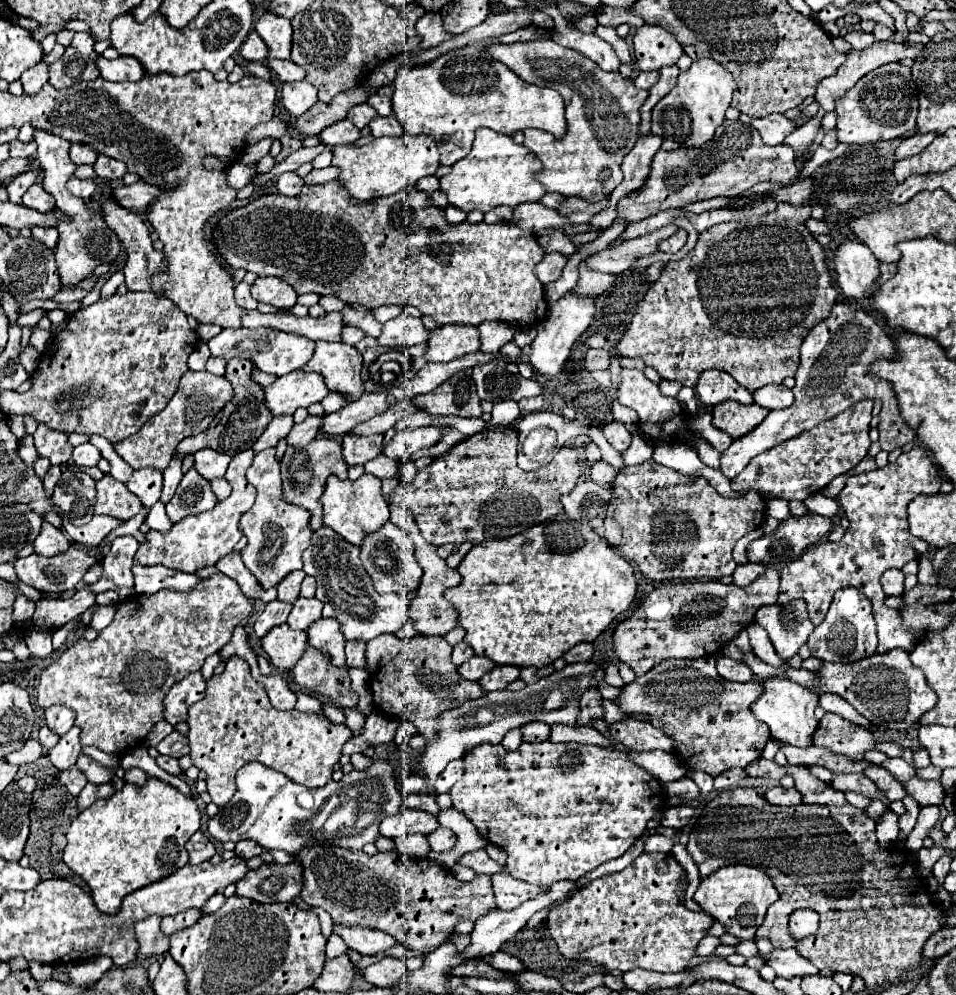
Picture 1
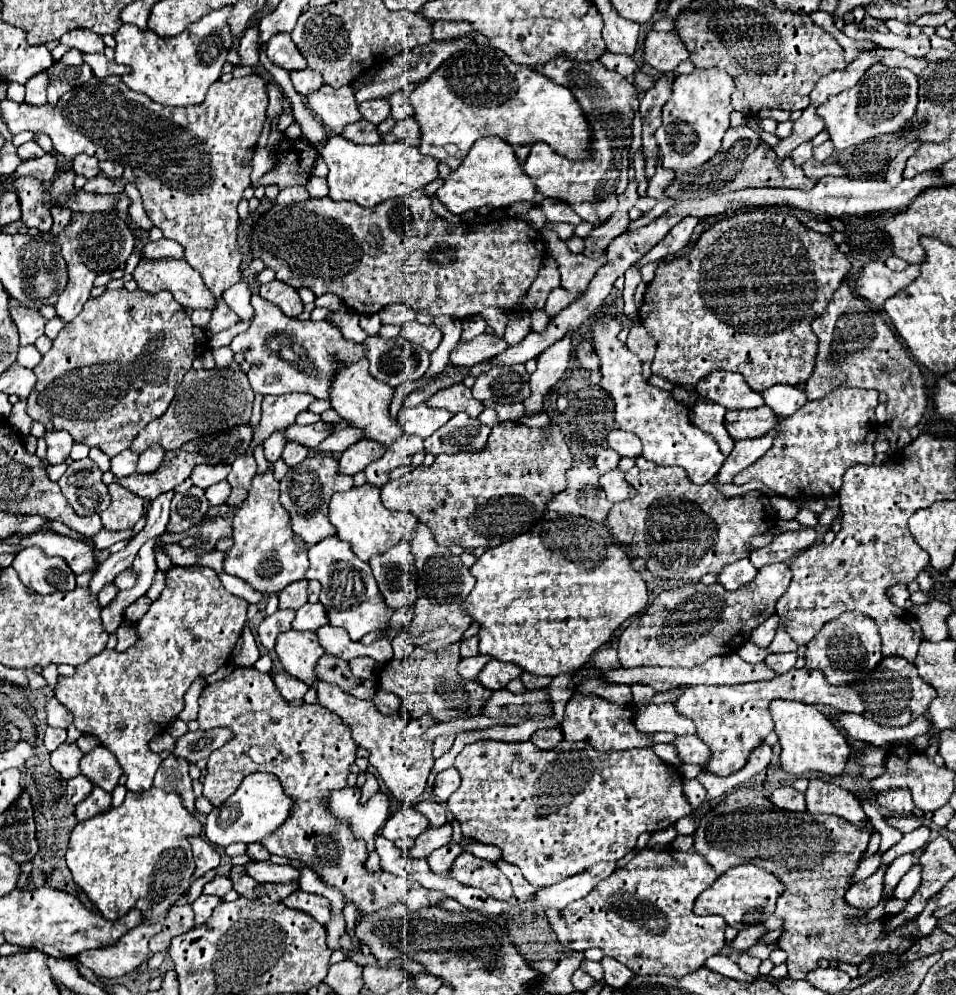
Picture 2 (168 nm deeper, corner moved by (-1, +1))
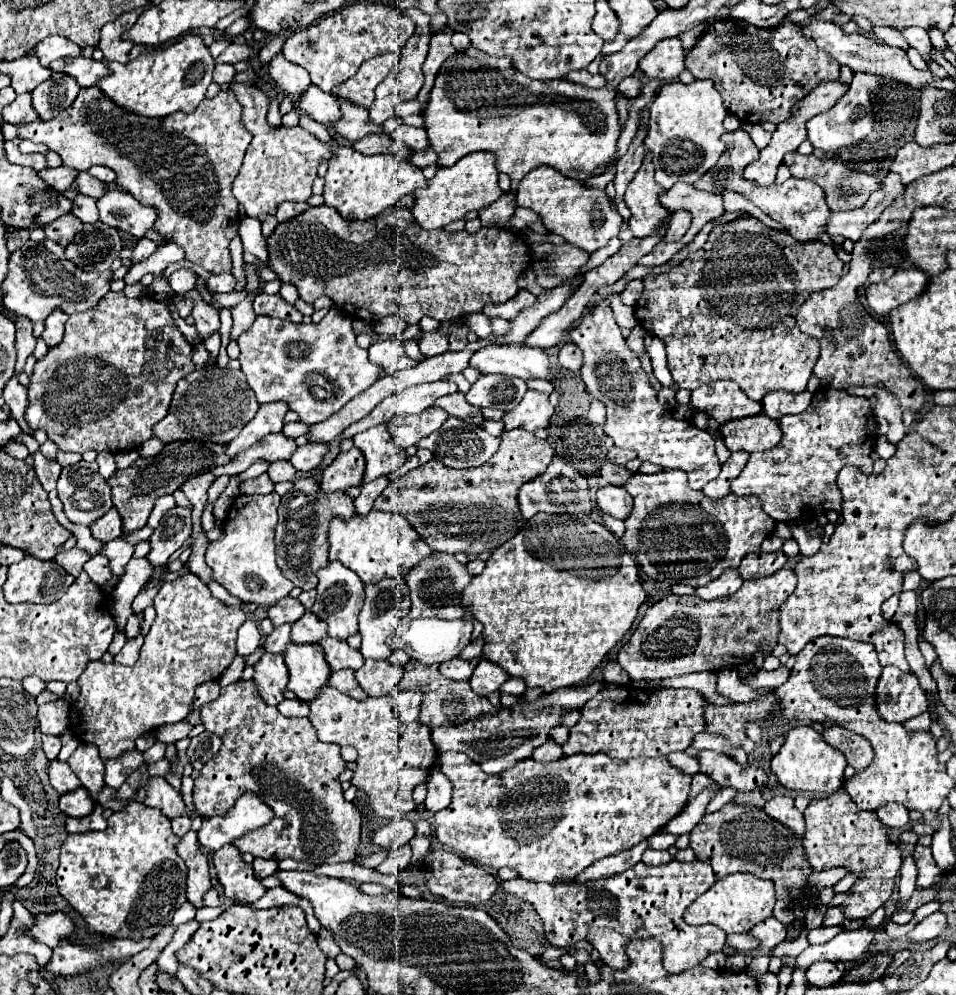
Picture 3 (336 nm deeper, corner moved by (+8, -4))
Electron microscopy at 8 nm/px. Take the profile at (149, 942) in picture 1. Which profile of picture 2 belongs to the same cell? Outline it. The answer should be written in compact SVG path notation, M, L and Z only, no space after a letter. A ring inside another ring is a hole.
M141 923L141 925L133 927L131 931L127 931L115 945L83 951L83 953L75 955L75 959L81 965L89 967L97 977L121 977L121 975L127 975L129 971L133 971L135 967L139 967L143 961L147 961L151 957L151 951L149 951L147 943L157 933L159 933L159 923Z

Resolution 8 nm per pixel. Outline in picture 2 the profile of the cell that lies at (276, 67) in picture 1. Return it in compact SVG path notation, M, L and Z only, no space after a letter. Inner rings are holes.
M311 69L291 71L291 81L295 85L295 91L303 97L307 97L311 91L317 91L319 87L323 87L323 77Z

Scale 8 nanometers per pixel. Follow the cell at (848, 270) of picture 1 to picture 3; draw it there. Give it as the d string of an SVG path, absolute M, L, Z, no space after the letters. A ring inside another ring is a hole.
M918 268L898 270L894 276L880 284L870 284L866 292L868 306L876 314L888 314L890 310L898 308L900 304L916 298L928 284L928 274Z

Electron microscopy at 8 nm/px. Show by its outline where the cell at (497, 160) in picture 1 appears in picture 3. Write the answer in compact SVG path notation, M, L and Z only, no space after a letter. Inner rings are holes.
M474 152L458 160L458 164L450 168L438 168L436 176L428 180L426 188L418 188L414 192L416 202L412 206L414 220L426 228L444 228L446 224L464 218L470 210L482 210L504 196L502 188L498 186L498 170L496 170L496 156L494 152Z

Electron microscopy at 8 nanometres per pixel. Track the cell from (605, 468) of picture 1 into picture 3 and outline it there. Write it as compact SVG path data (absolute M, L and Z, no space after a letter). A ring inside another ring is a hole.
M610 484L610 486L598 488L596 502L604 514L610 514L620 520L624 520L632 510L632 496L622 486Z

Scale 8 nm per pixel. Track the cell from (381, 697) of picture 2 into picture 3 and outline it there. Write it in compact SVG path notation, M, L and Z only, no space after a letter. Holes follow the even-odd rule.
M364 660L364 666L354 672L354 678L368 696L386 696L402 678L402 668L386 660Z

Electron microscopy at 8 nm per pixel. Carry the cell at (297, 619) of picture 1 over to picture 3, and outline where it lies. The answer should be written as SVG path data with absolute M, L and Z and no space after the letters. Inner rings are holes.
M306 612L302 620L296 620L292 624L290 636L296 644L314 644L326 636L326 622L318 620L314 612Z

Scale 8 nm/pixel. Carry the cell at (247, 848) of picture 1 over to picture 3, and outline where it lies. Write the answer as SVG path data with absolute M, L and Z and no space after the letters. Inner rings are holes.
M254 858L254 862L252 862L252 868L254 868L254 874L256 874L256 878L266 878L266 876L272 876L272 874L278 870L278 862L276 862L276 860Z

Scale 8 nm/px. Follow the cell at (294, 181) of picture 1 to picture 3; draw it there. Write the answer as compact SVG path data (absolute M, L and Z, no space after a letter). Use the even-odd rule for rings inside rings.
M282 202L282 204L278 206L278 210L276 210L276 218L278 218L278 222L290 220L290 218L294 218L296 214L304 212L306 208L308 208L306 202Z

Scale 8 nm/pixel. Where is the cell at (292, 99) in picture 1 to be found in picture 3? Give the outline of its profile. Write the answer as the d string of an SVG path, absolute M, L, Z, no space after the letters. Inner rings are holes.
M338 98L338 104L340 104L340 118L332 124L336 136L354 142L370 132L382 132L382 126L370 124L366 108L342 98Z

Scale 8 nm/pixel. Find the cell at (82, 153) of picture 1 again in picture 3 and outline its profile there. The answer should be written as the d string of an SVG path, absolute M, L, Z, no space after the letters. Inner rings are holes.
M78 170L78 174L76 174L76 188L80 194L92 196L92 198L98 198L98 196L102 196L102 192L106 192L104 184L84 170Z

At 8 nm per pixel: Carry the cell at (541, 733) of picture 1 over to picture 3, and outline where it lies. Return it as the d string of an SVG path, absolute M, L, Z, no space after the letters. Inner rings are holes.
M550 738L550 740L546 740L542 746L534 748L532 758L538 760L538 762L550 762L550 760L558 760L558 758L562 758L562 754L564 754L564 752L562 752L560 744L556 744L556 742Z

